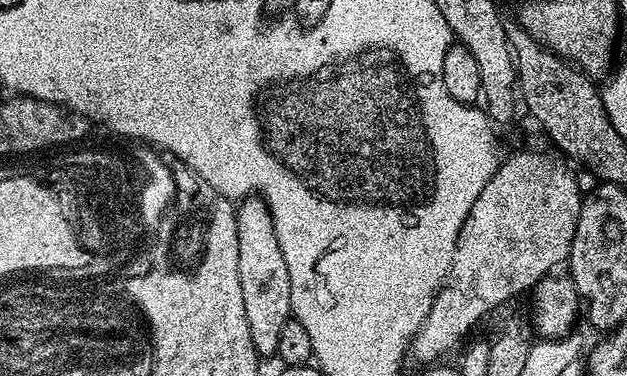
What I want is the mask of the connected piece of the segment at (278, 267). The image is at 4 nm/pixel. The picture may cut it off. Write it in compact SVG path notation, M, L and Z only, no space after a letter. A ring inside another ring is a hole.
M260 195L246 196L236 205L237 233L239 234L239 287L243 290L243 311L247 313L247 326L251 326L251 342L258 357L276 357L279 346L279 330L283 322L291 318L291 274L287 274L287 262L283 259L283 250L279 250L279 238L271 218L269 205Z

